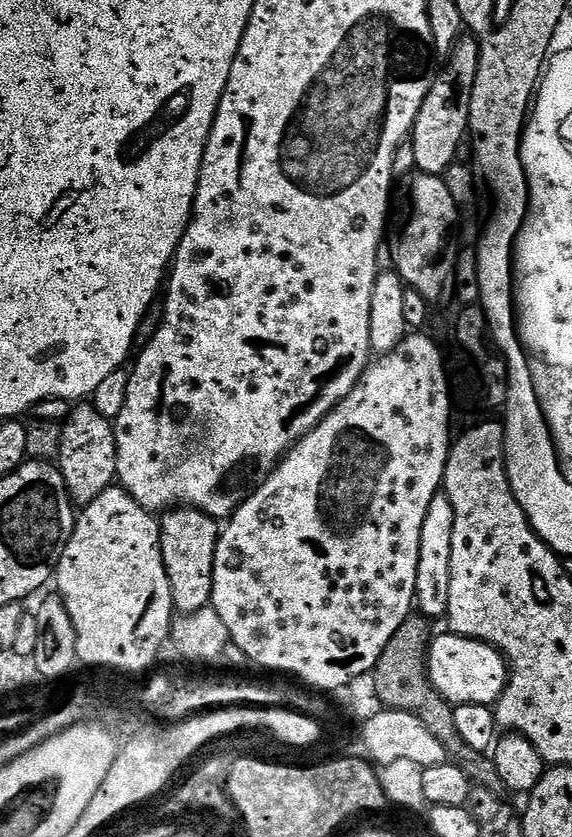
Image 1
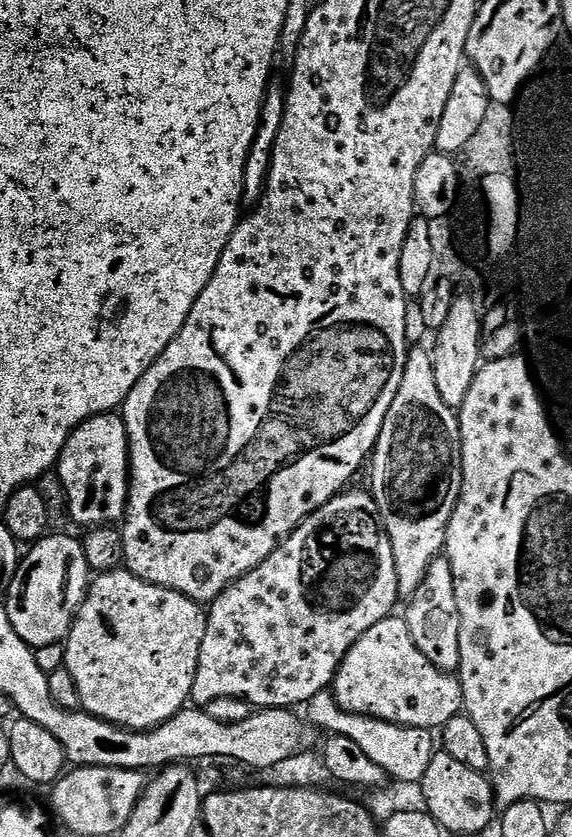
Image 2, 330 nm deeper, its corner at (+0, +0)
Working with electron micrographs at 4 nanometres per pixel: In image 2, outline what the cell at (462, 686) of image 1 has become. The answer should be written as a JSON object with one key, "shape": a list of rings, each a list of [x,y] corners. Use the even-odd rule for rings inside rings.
{"shape":[[[400,614],[388,616],[378,626],[370,626],[354,642],[336,672],[334,695],[341,707],[356,715],[429,730],[443,728],[450,718],[461,715],[464,707],[459,679],[426,662]]]}

